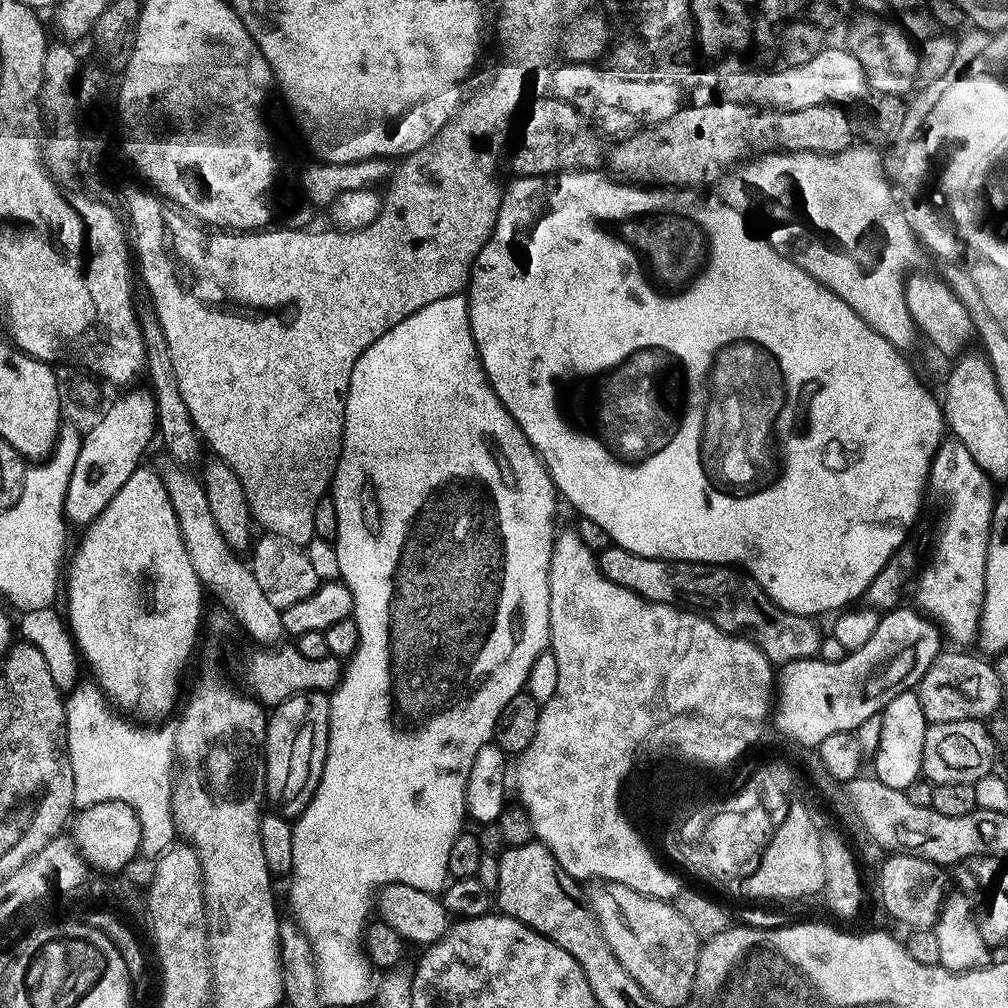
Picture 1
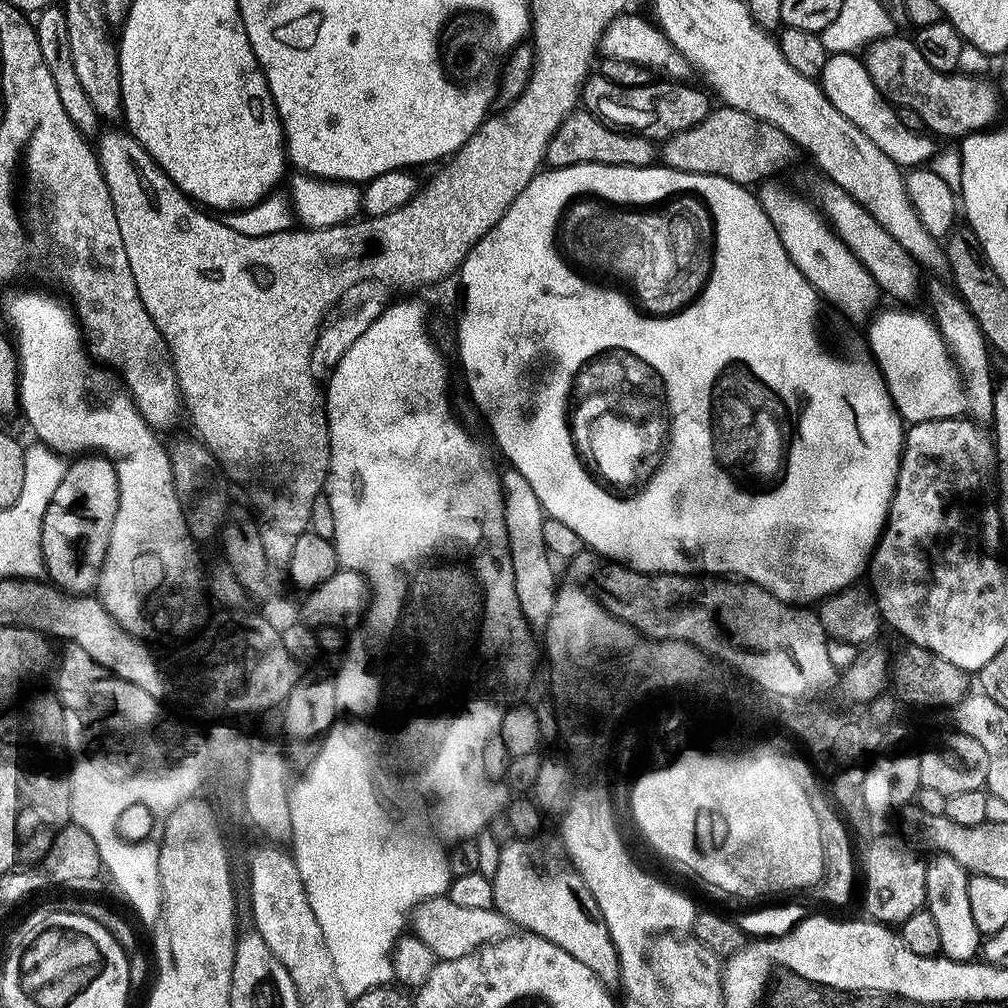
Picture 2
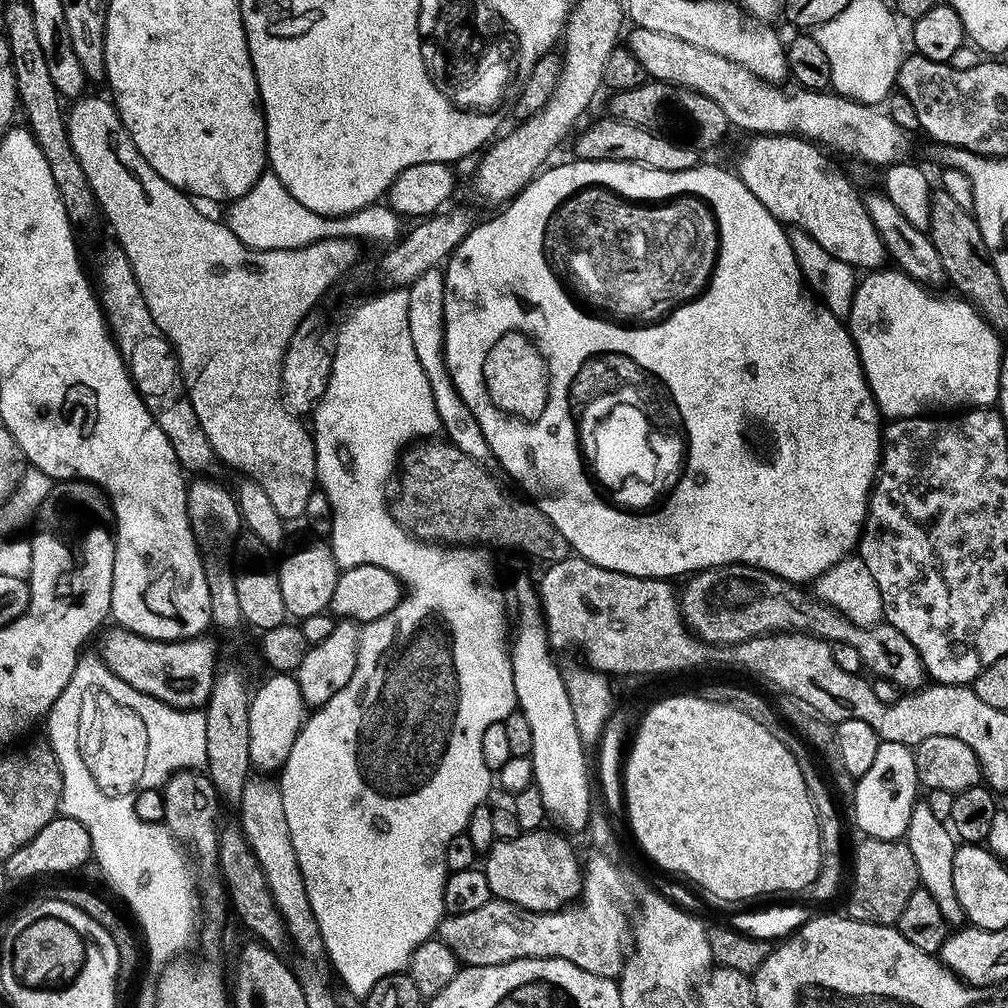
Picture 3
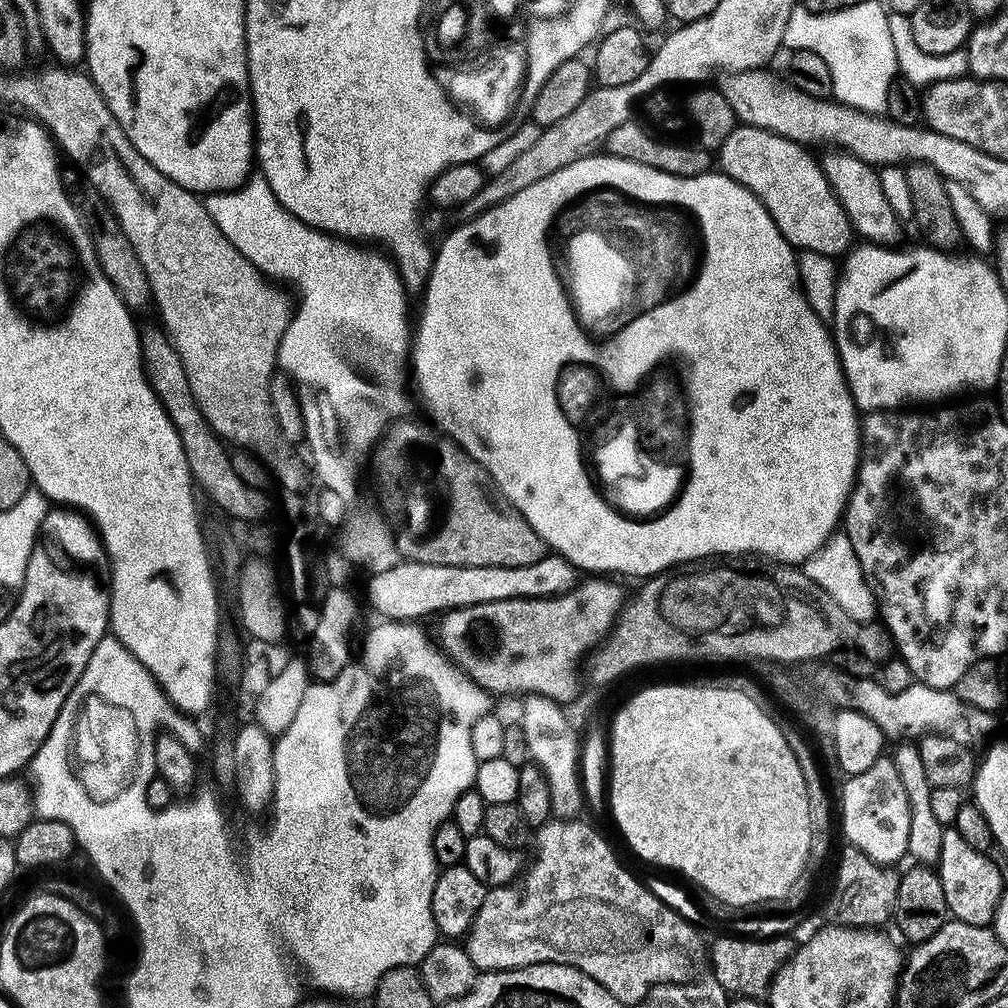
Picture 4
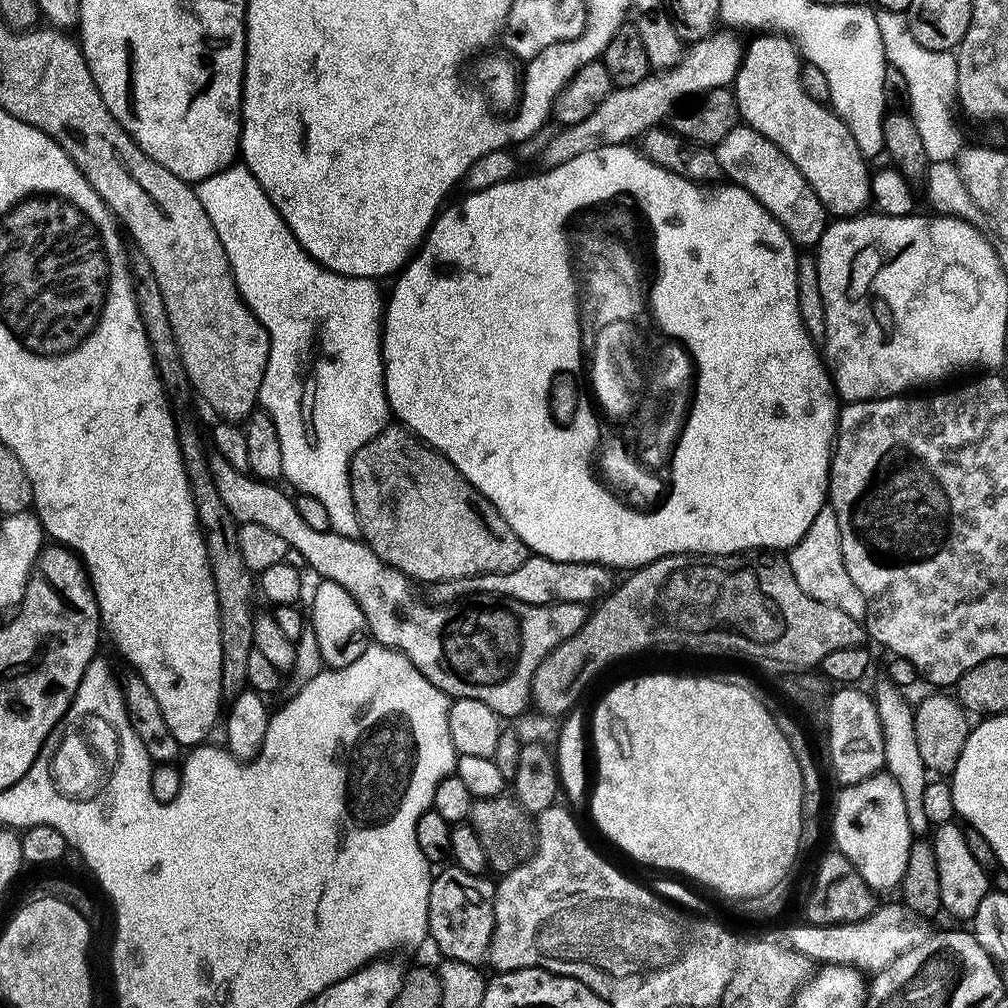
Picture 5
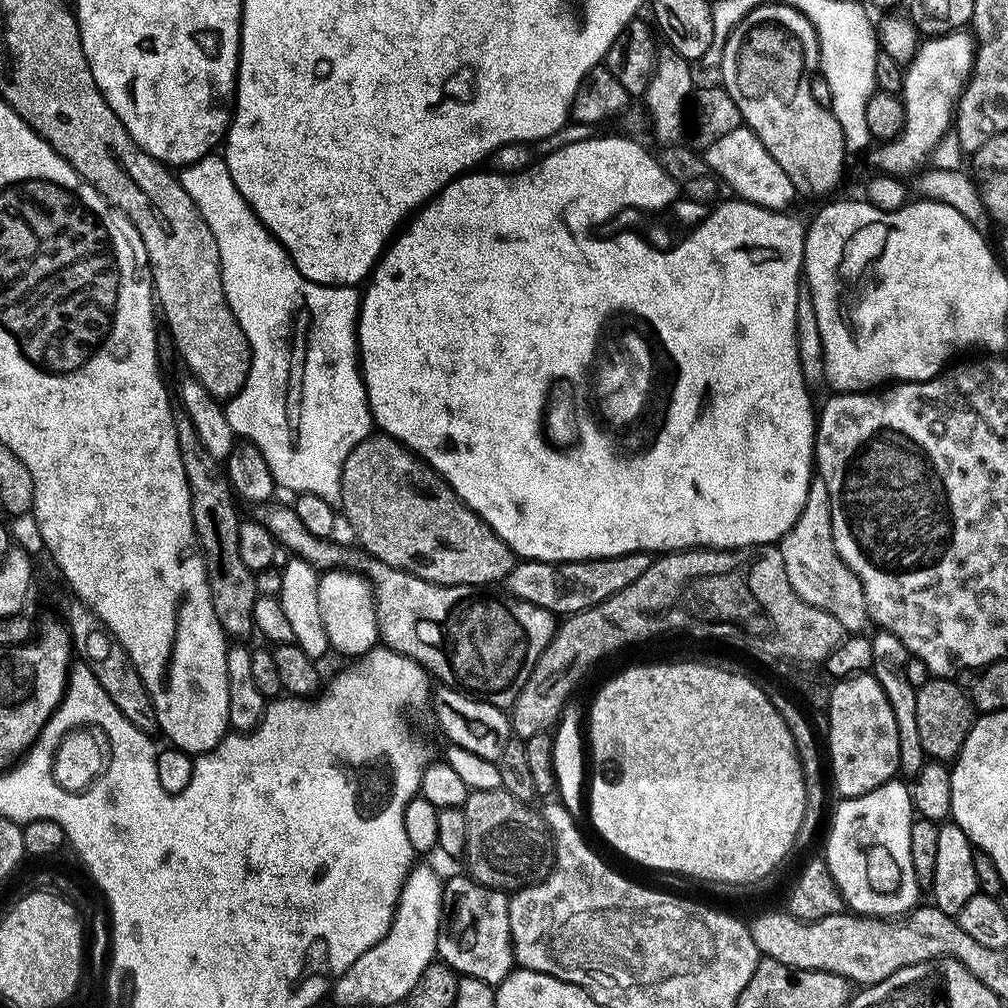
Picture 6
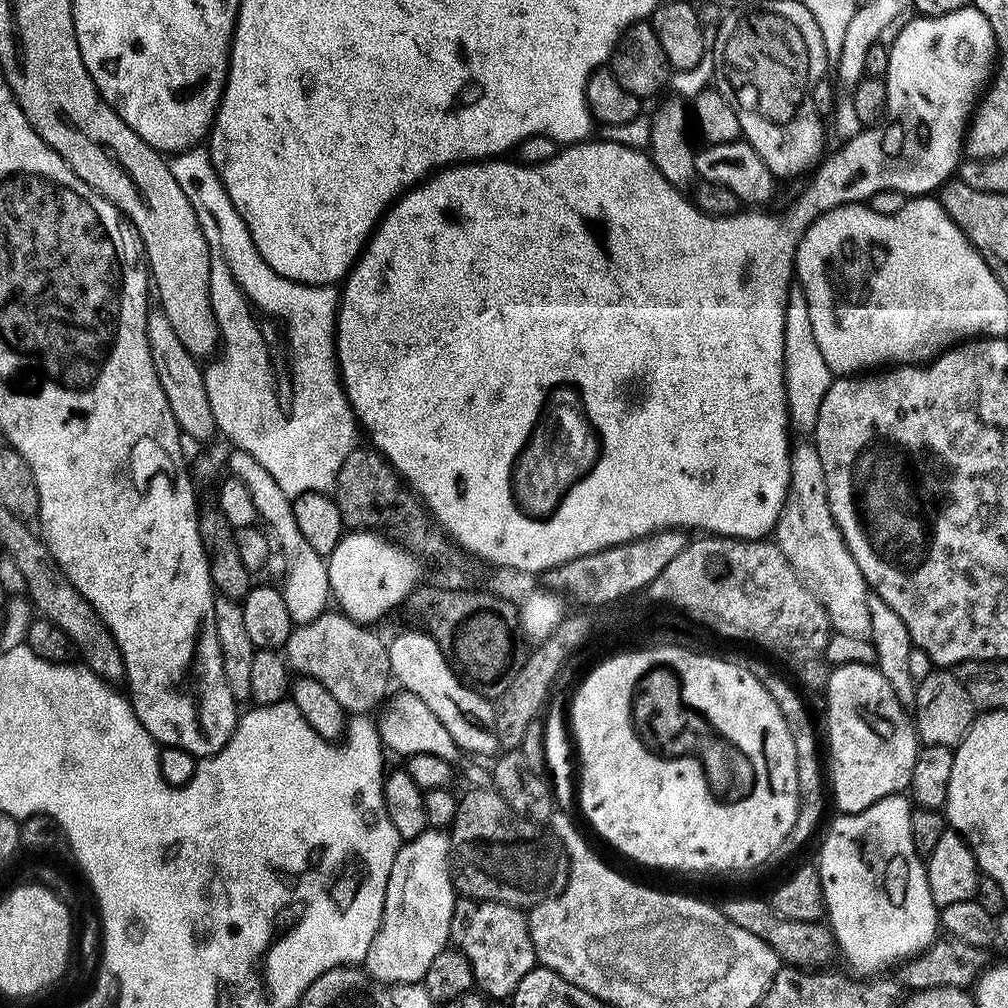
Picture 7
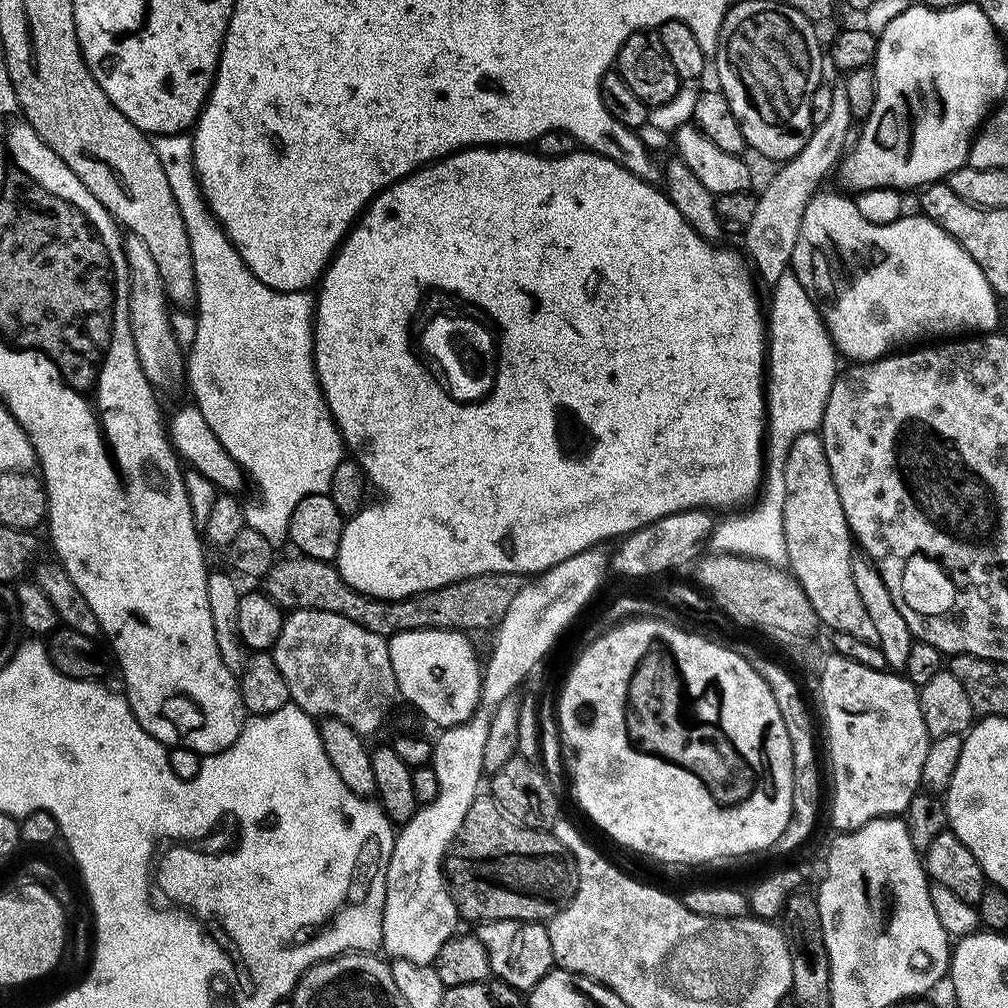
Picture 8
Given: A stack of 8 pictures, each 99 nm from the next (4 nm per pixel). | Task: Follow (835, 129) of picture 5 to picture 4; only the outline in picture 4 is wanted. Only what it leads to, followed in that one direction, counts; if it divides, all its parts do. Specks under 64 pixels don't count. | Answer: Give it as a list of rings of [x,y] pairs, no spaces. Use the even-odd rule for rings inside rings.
[[[843,150],[829,151],[828,157],[823,157],[822,167],[838,202],[852,223],[852,231],[857,237],[863,238],[867,243],[881,246],[896,246],[901,243],[900,227],[902,221],[890,202],[886,202],[886,194],[882,191],[879,171],[873,165],[867,164],[857,156],[851,156]]]

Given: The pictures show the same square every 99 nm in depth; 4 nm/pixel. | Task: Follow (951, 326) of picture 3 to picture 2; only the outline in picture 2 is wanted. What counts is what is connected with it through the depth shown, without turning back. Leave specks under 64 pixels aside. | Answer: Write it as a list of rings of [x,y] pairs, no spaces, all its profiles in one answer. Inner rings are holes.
[[[892,307],[896,308],[877,311],[871,317],[866,328],[866,343],[884,375],[900,419],[914,425],[951,416],[963,417],[968,412],[968,392],[935,323],[925,313],[924,317],[920,312],[911,312],[908,309],[911,307]]]

